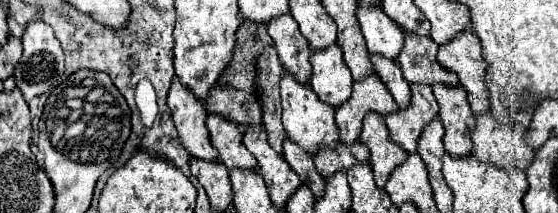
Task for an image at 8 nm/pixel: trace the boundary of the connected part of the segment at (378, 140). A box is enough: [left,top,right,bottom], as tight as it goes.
[360,113,408,189]

